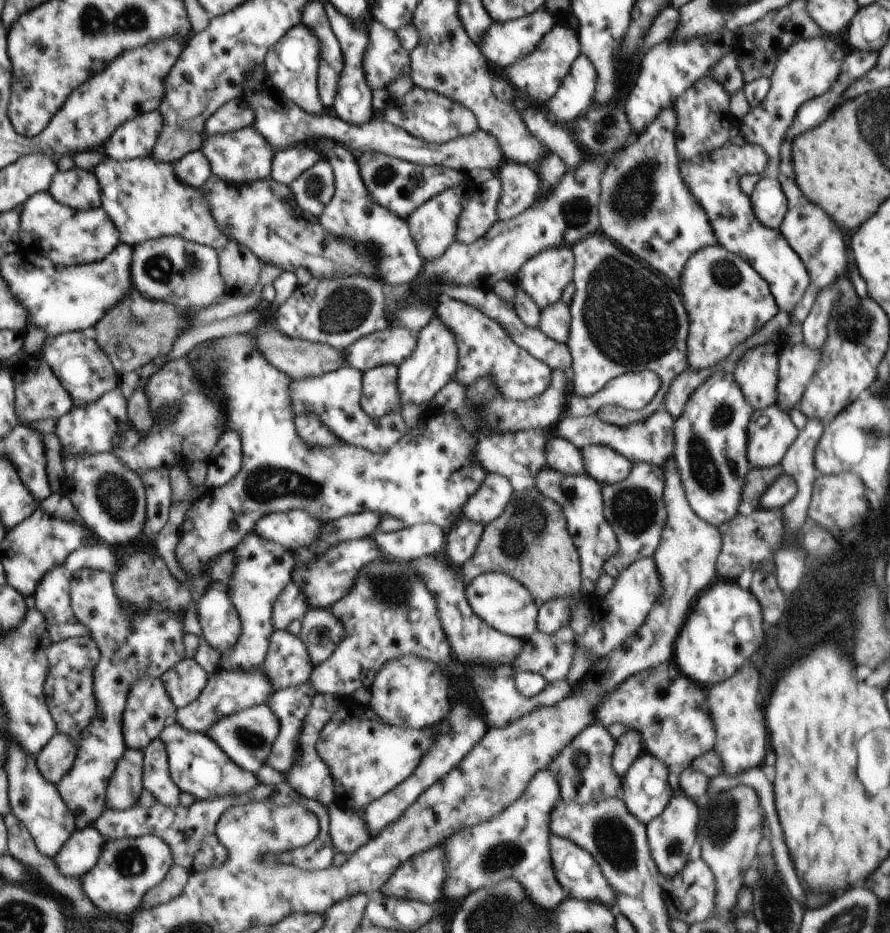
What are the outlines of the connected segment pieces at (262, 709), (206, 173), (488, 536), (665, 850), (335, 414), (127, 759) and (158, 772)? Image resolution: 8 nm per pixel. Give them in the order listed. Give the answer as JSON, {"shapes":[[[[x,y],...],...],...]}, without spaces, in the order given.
{"shapes":[[[[262,703],[221,718],[214,723],[206,734],[245,771],[252,771],[256,774],[257,770],[267,766],[267,758],[271,753],[275,738],[278,736],[280,728],[279,718],[272,712],[269,704]]],[[[202,151],[188,153],[172,165],[180,182],[199,191],[205,190],[206,181],[213,174],[210,163]]],[[[530,486],[512,493],[504,512],[489,522],[472,555],[476,572],[497,572],[520,581],[538,605],[559,596],[581,594],[581,560],[560,504]]],[[[674,794],[662,814],[647,824],[649,849],[662,879],[675,877],[689,861],[690,848],[696,842],[699,828],[699,811],[698,803],[688,800],[685,794]]],[[[346,366],[317,377],[293,379],[290,383],[293,412],[314,413],[340,441],[356,445],[373,453],[384,453],[392,448],[407,432],[400,411],[388,413],[380,418],[368,416],[361,407],[363,372]]],[[[127,749],[123,755],[124,762],[120,762],[112,786],[107,786],[107,808],[115,811],[131,809],[142,794],[142,752]]],[[[156,739],[144,749],[144,788],[158,803],[169,807],[179,804],[181,790],[171,777],[167,746],[162,739]]]]}

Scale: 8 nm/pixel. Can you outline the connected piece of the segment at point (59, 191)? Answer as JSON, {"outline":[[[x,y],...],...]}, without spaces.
{"outline":[[[79,167],[58,171],[47,190],[59,203],[74,210],[95,209],[102,205],[102,187],[92,170]]]}

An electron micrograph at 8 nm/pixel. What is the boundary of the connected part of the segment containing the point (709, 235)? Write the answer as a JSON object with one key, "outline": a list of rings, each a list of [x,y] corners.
{"outline":[[[669,107],[656,116],[632,146],[610,158],[602,174],[598,232],[644,260],[652,270],[678,282],[692,254],[718,245],[718,240],[706,212],[682,181],[675,133],[676,112]]]}

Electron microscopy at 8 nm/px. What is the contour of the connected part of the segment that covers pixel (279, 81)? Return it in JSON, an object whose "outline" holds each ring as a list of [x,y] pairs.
{"outline":[[[298,23],[271,48],[263,68],[280,96],[295,102],[308,114],[321,115],[327,110],[322,104],[317,85],[320,60],[321,42],[317,34],[306,23]]]}

